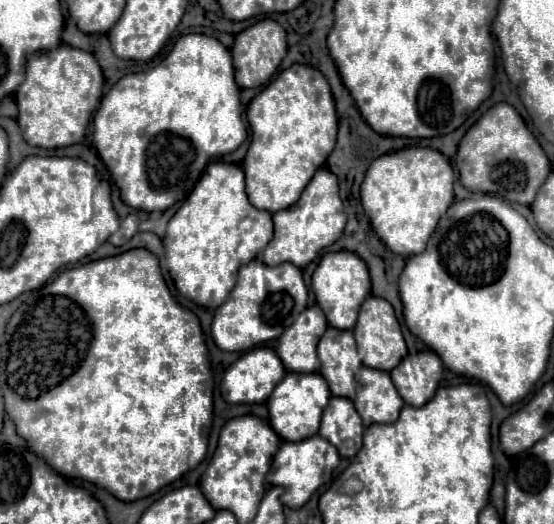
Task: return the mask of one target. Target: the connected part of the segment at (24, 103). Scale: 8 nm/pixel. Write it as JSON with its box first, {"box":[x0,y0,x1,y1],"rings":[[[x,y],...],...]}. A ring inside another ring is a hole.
{"box":[16,45,102,149],"rings":[[[60,45],[56,51],[40,51],[28,59],[26,81],[16,91],[20,109],[18,125],[30,145],[44,149],[68,147],[82,141],[88,121],[102,99],[102,69],[92,53]]]}

